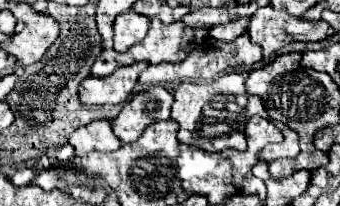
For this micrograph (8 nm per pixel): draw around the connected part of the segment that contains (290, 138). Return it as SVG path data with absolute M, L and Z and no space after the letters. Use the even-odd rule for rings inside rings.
M275 123L281 133L285 135L285 139L281 143L275 143L275 145L269 145L269 151L265 153L263 161L275 161L275 159L281 159L281 157L295 157L299 153L299 135L289 129L287 125L281 125L281 123Z

